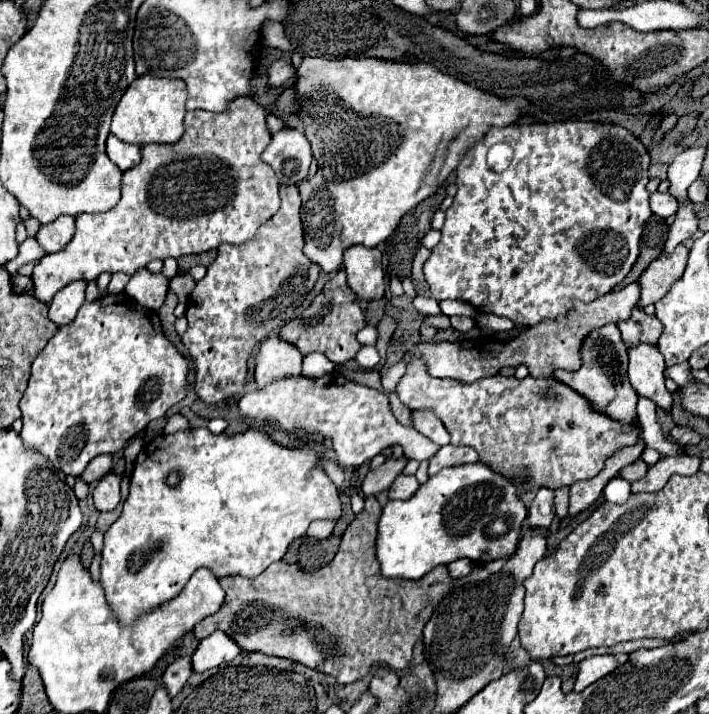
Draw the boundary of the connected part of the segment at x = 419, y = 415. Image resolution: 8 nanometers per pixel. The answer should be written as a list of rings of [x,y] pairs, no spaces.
[[[412,410],[412,426],[440,446],[450,444],[450,434],[444,424],[440,424],[440,418],[436,418],[430,410]]]

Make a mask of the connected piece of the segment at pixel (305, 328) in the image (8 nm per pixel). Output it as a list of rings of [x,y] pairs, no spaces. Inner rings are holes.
[[[340,268],[332,280],[328,280],[322,288],[320,294],[312,300],[308,308],[296,318],[292,318],[278,336],[290,344],[294,344],[298,350],[302,350],[302,356],[312,354],[312,352],[322,352],[326,354],[334,364],[344,364],[356,356],[360,350],[360,342],[356,340],[356,334],[366,326],[366,316],[358,304],[356,294],[352,294],[352,288],[346,282],[346,272]]]

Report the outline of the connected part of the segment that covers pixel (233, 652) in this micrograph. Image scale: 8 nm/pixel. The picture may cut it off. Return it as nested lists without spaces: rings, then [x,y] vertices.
[[[218,630],[218,632],[206,636],[204,640],[200,640],[200,644],[192,656],[192,668],[194,668],[194,672],[206,672],[224,662],[234,660],[240,652],[242,650],[236,646],[236,642]]]

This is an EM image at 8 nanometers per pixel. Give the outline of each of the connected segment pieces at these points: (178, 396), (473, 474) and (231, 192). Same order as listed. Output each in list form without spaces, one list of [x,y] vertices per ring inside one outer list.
[[[124,292],[122,294],[106,294],[106,296],[102,296],[94,302],[84,302],[82,308],[78,310],[76,320],[68,326],[60,326],[58,332],[46,344],[46,348],[32,362],[32,376],[30,376],[30,382],[28,382],[28,388],[26,388],[24,396],[20,400],[22,422],[24,422],[20,438],[24,440],[26,446],[30,446],[34,450],[40,450],[56,470],[64,470],[64,474],[70,474],[70,476],[80,476],[92,458],[96,458],[100,454],[116,454],[138,432],[142,432],[148,426],[148,422],[152,422],[156,418],[162,418],[174,404],[184,400],[186,394],[188,394],[188,380],[186,380],[188,372],[190,372],[190,360],[184,358],[176,350],[176,346],[166,338],[166,334],[162,332],[162,326],[160,326],[160,318],[154,310],[148,310],[148,308],[140,306],[136,300],[132,300]]]
[[[474,462],[440,470],[436,476],[430,476],[426,484],[410,500],[392,500],[386,504],[384,514],[378,526],[378,562],[380,572],[392,578],[420,580],[438,564],[450,564],[458,558],[468,558],[472,562],[492,562],[498,558],[510,558],[520,542],[522,522],[526,520],[526,506],[520,498],[520,488],[496,474],[488,464]]]
[[[238,98],[230,112],[212,114],[204,110],[186,112],[184,136],[176,144],[146,144],[142,146],[142,162],[122,176],[120,202],[102,214],[76,216],[74,238],[54,254],[46,254],[32,272],[34,298],[50,304],[54,294],[74,280],[96,280],[102,272],[134,274],[150,260],[168,256],[180,258],[186,254],[202,254],[218,248],[222,242],[242,244],[256,234],[256,228],[276,214],[280,208],[278,178],[274,170],[260,160],[260,154],[270,142],[266,128],[266,110],[252,98]]]

